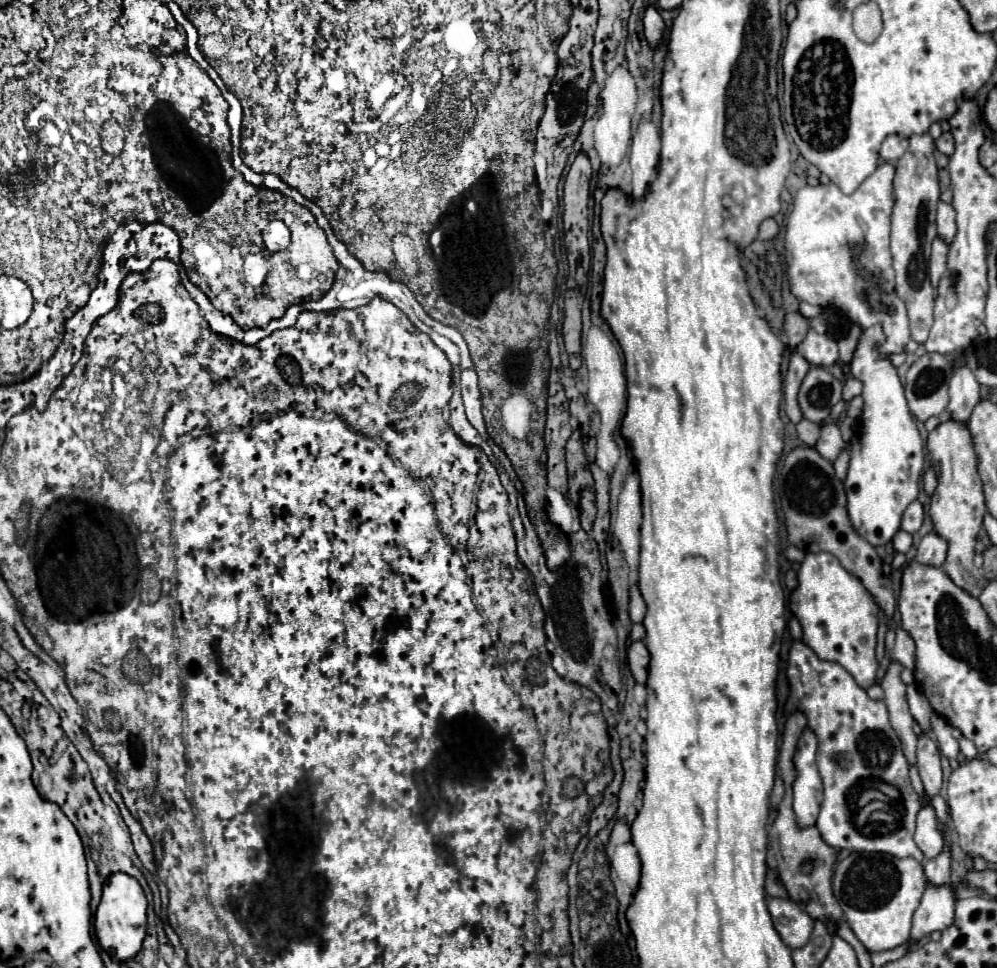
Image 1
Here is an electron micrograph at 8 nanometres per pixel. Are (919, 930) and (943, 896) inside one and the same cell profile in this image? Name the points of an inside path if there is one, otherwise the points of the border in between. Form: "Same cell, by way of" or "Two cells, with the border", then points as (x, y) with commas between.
Same cell, by way of (927, 927)

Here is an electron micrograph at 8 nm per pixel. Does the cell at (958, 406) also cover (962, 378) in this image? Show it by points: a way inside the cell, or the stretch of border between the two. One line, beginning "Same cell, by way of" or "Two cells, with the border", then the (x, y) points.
Same cell, by way of (957, 391)

